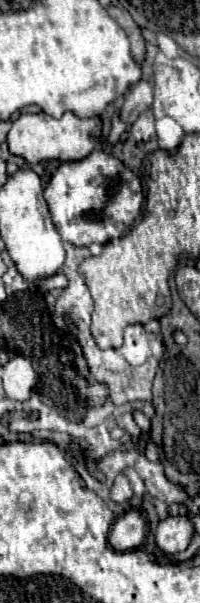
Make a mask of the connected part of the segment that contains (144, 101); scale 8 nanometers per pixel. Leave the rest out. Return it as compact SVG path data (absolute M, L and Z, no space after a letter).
M140 80L130 88L130 92L126 94L124 106L120 110L122 120L126 124L132 124L142 112L146 112L152 106L152 92L154 92L154 86L150 80Z

